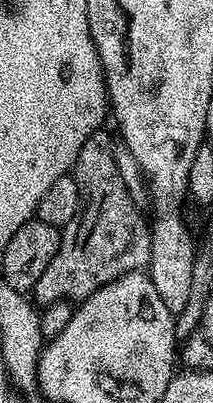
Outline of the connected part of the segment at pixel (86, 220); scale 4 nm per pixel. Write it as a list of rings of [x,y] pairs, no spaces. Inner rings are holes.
[[[99,128],[84,140],[84,148],[80,148],[80,156],[74,161],[73,175],[78,182],[80,204],[78,214],[62,230],[62,243],[52,256],[52,264],[44,268],[44,276],[36,280],[32,298],[39,307],[52,305],[54,301],[81,300],[92,296],[104,284],[116,280],[133,270],[145,271],[150,265],[150,228],[147,219],[142,219],[143,211],[128,196],[128,188],[124,188],[124,180],[120,180],[120,172],[116,168],[114,155],[115,139],[110,138],[106,128]]]

